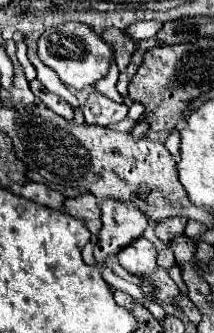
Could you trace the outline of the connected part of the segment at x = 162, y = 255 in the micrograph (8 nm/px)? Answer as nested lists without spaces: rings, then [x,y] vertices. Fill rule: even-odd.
[[[170,247],[158,251],[157,264],[159,267],[165,269],[166,271],[172,268],[174,265],[174,254]]]

